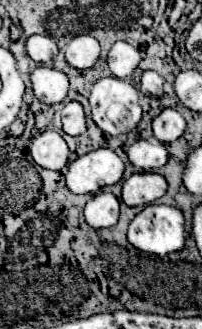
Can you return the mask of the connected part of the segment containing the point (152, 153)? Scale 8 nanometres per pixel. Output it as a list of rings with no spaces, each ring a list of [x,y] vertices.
[[[137,140],[127,154],[129,162],[139,170],[155,170],[167,164],[167,148],[157,140]]]

